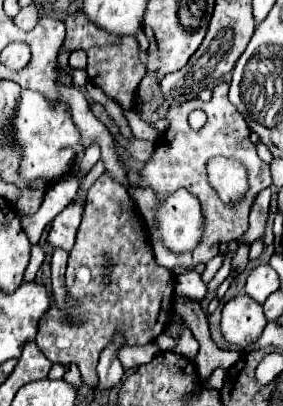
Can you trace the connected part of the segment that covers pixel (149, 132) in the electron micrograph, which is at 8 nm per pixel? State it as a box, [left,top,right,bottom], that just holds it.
[123,110,160,142]

